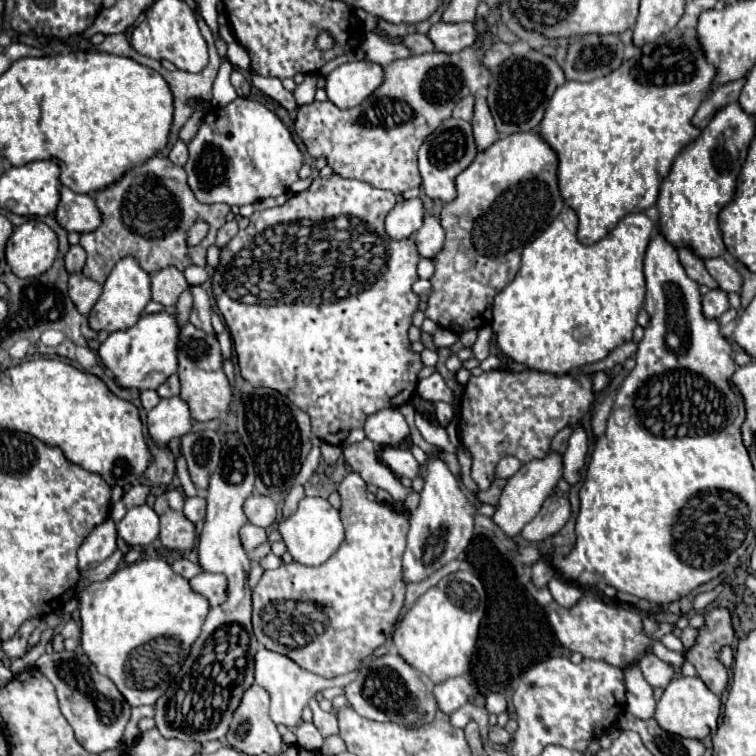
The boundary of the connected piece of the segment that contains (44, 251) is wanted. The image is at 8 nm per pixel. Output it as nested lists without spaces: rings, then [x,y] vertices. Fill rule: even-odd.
[[[36,219],[18,225],[6,243],[6,261],[16,277],[42,275],[54,263],[56,253],[56,233]]]

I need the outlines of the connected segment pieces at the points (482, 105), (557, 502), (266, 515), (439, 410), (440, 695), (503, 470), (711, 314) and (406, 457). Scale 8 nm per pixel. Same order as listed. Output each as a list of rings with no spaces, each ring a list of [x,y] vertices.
[[[484,97],[476,99],[472,127],[474,127],[476,145],[478,145],[480,151],[486,149],[486,147],[490,147],[498,139],[498,131],[494,127],[494,121],[492,121],[492,115],[490,115],[490,109],[488,109],[488,103],[486,103]]]
[[[550,495],[540,513],[522,529],[522,537],[526,541],[542,541],[554,533],[558,533],[570,517],[570,501],[568,497]]]
[[[252,495],[248,501],[244,501],[244,513],[250,523],[258,527],[270,527],[276,521],[278,505],[264,495]]]
[[[436,403],[436,419],[442,427],[446,427],[452,421],[452,407],[448,403]]]
[[[452,677],[448,681],[442,681],[434,685],[434,697],[438,701],[440,711],[454,713],[458,707],[462,707],[472,693],[472,685],[466,677]]]
[[[504,457],[504,459],[498,461],[498,465],[494,469],[494,475],[502,477],[502,479],[508,479],[508,477],[512,477],[520,469],[520,465],[522,463],[516,457]]]
[[[712,289],[702,297],[702,313],[708,319],[718,319],[728,309],[728,297],[722,289]]]
[[[384,447],[382,455],[380,455],[382,463],[390,467],[390,471],[396,477],[408,477],[408,479],[416,479],[418,475],[418,461],[414,459],[414,455],[410,453],[410,449],[402,449],[402,447]]]

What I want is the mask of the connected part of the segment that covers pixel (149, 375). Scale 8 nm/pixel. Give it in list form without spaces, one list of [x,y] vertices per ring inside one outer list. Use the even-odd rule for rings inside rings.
[[[152,313],[142,315],[140,321],[124,331],[114,331],[108,339],[100,345],[98,355],[102,363],[114,373],[114,379],[124,389],[158,389],[172,373],[176,373],[178,359],[176,359],[176,343],[178,343],[178,323],[174,315]]]

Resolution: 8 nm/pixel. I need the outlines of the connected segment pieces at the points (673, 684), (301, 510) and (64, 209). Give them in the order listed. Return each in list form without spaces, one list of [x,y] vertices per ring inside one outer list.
[[[680,677],[680,679],[672,679],[664,689],[664,695],[656,705],[654,719],[668,733],[702,741],[708,735],[714,735],[720,717],[720,705],[722,705],[720,697],[712,693],[704,685],[704,681],[700,681],[700,677]]]
[[[304,497],[290,517],[278,521],[278,531],[292,559],[302,565],[322,565],[344,541],[344,527],[338,511],[324,497]]]
[[[60,187],[60,203],[56,209],[56,221],[66,231],[88,233],[88,231],[94,231],[102,219],[90,195],[80,195],[68,187]]]

